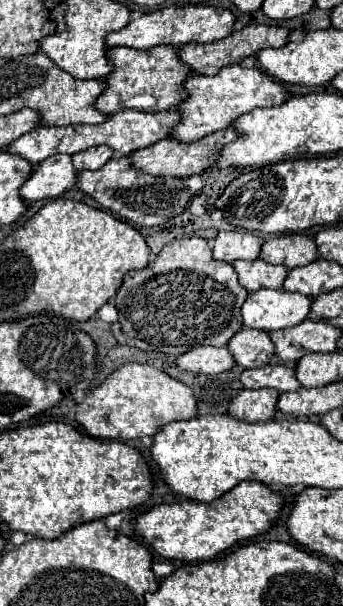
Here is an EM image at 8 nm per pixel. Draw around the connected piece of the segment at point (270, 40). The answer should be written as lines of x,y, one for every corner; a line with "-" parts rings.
247,25
241,31
231,33
229,37
221,39
221,41
213,41
213,43
189,43
185,47
179,49
179,57
191,67
193,73
201,73
201,75
217,75
219,69
233,65
233,63
241,63
243,59
255,55
257,51
265,49
265,47
283,47
289,41
289,29
287,27
275,27
275,25

